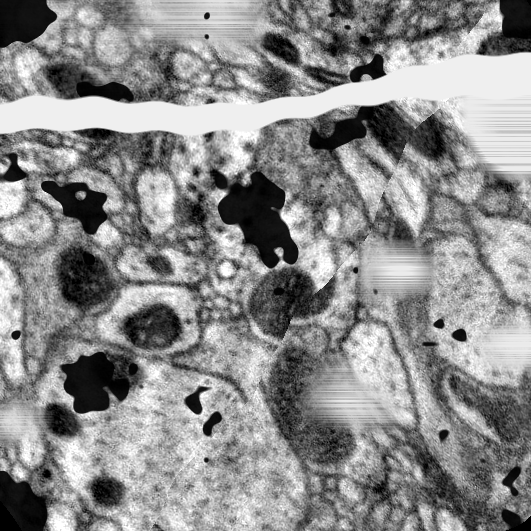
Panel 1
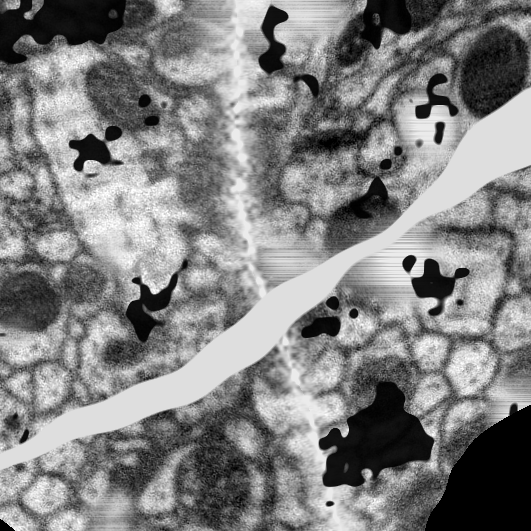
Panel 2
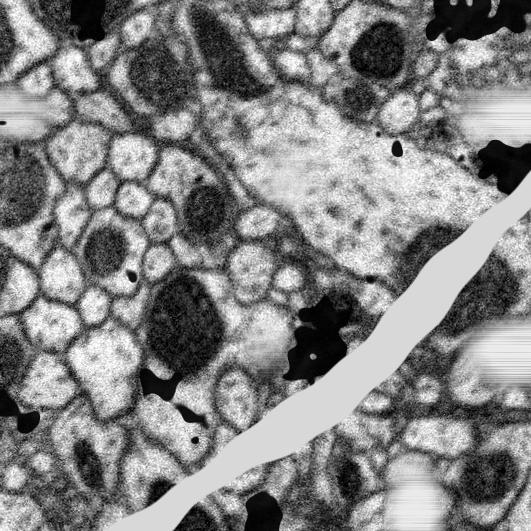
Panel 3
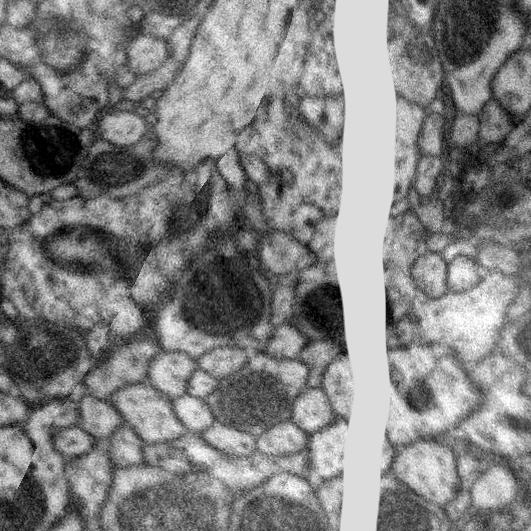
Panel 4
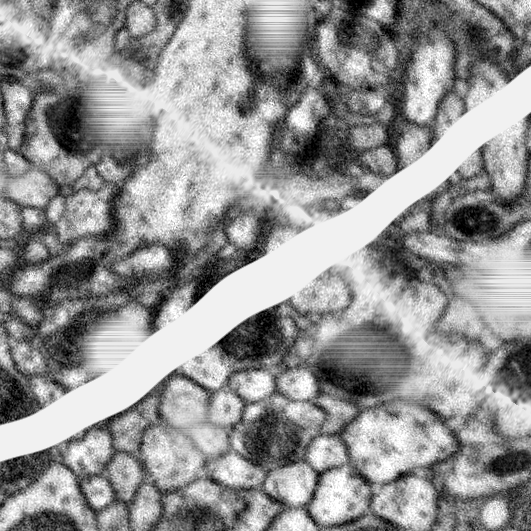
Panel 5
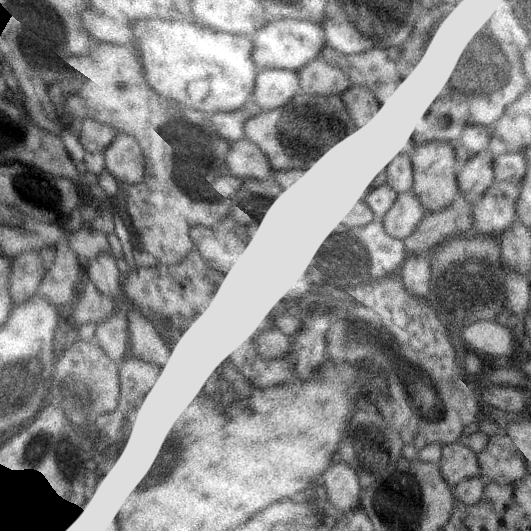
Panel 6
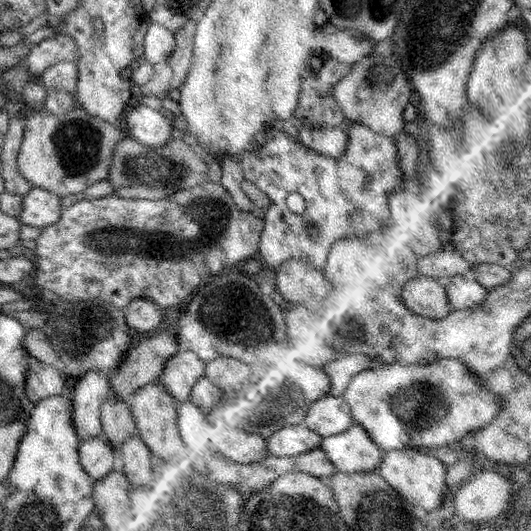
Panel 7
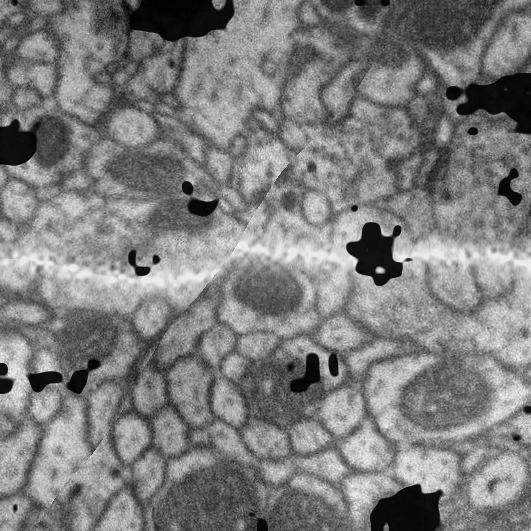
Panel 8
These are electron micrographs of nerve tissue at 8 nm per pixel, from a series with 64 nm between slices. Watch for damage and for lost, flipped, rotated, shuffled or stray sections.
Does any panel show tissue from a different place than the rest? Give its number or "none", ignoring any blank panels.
1

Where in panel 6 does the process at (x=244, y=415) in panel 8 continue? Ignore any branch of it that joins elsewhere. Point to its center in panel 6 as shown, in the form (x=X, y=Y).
(x=399, y=174)

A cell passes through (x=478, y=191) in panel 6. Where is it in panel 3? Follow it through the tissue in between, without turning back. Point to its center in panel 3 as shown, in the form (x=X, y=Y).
(x=58, y=108)

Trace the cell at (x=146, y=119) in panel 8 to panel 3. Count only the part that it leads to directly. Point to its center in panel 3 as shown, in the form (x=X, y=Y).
(x=397, y=115)

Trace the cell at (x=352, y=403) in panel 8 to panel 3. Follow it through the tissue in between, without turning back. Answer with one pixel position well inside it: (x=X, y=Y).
(x=93, y=305)

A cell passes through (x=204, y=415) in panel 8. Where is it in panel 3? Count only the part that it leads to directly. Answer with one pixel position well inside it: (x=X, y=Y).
(x=79, y=151)

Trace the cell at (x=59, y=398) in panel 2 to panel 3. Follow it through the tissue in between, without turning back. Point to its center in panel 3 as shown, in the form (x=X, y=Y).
(x=314, y=15)

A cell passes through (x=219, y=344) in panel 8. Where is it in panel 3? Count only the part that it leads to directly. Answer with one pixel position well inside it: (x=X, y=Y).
(x=133, y=158)

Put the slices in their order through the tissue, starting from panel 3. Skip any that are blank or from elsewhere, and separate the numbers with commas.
3, 5, 2, 6, 4, 7, 8

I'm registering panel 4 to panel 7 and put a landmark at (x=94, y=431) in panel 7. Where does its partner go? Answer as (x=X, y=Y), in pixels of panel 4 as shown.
(x=74, y=417)

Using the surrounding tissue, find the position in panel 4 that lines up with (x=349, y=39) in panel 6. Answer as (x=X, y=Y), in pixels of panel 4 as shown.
(x=279, y=486)

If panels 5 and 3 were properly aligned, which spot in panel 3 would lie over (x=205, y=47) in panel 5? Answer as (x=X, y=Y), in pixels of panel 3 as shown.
(x=447, y=199)

